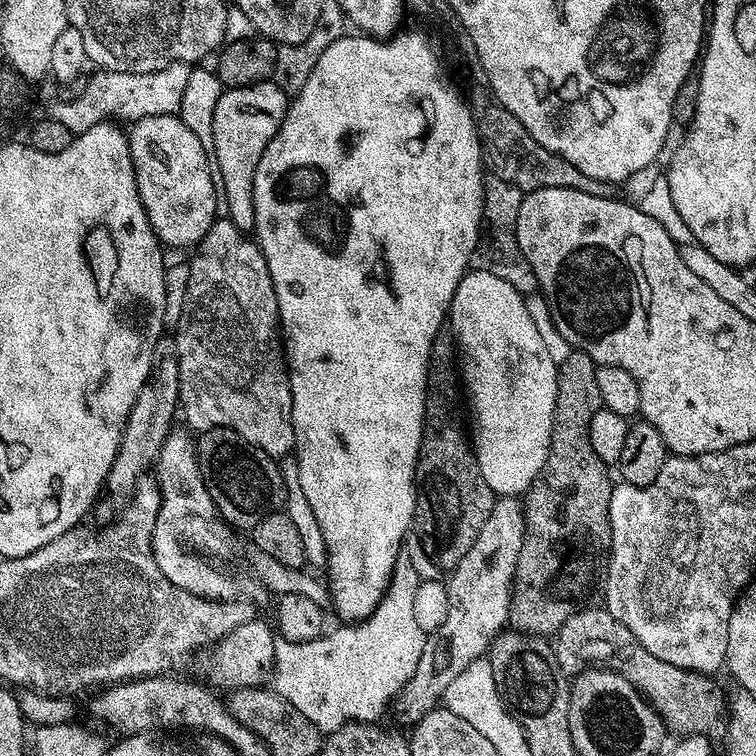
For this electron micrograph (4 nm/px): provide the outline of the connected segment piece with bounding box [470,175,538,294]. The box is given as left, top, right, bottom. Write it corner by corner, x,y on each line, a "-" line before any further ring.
489,175
484,181
484,219
482,231
476,237
476,248
470,253
470,264
475,270
486,270
490,274
498,274
498,278
510,282
514,290
525,294
535,293
538,285
536,275
526,262
526,254
518,246
518,206
522,206
524,193
518,186
510,186
510,182
502,182
502,178

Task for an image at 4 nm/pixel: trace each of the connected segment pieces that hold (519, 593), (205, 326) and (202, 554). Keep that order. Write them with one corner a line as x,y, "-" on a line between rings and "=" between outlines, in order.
575,350
569,351
566,360
557,367
558,394
554,402
548,457
522,500
524,541
518,554
508,624
515,631
526,632
529,636
551,637
564,625
566,618
589,607
595,596
597,599
608,570
608,551
612,549
608,511
614,480
608,477
609,465
604,464
602,458
594,454
594,446
590,446
590,418
594,418
596,411
602,407
596,385
597,367
590,354
=
218,218
210,226
200,243
195,245
192,258
187,263
190,270
190,282
186,286
186,298
182,302
182,314
174,325
174,339
176,341
176,357
178,358
178,378
180,379
179,407
184,412
184,420
187,427
193,433
199,434
211,428
229,428
242,437
247,444
253,444
258,450
262,450
267,456
281,458
289,455
296,447
296,435
294,434
294,422
292,421
292,391
288,381
288,369
286,367
286,353
278,335
280,332
280,307
276,291
270,278
270,270
266,258
262,254
259,243
249,233
243,232
234,222
227,218
=
170,431
156,456
154,479
160,490
160,509
152,531
152,557
158,570
174,586
205,600
231,600
244,588
242,577
232,580
236,572
234,532
218,518
196,461
193,437
184,432

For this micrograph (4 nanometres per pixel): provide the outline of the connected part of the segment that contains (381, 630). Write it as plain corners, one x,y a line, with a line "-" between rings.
397,551
393,570
388,577
388,586
383,589
372,613
364,620
340,626
344,628
336,628
332,633
323,634
312,641
297,644
289,644
281,638
275,641
271,687
279,696
286,698
286,702
290,702
290,706
294,706
298,714
306,714
306,718
310,718
310,722
314,722
314,726
322,734
333,732
343,724
379,721
379,716
387,708
389,711
396,696
414,674
418,658
422,658
426,634
414,618
414,590
418,590
422,573
416,569
411,554
404,551

